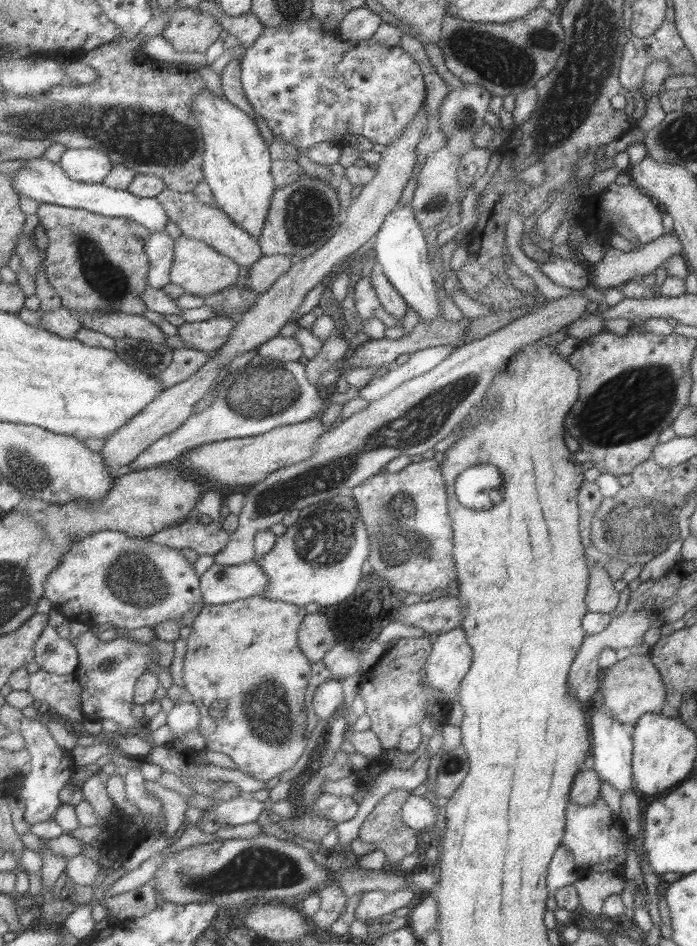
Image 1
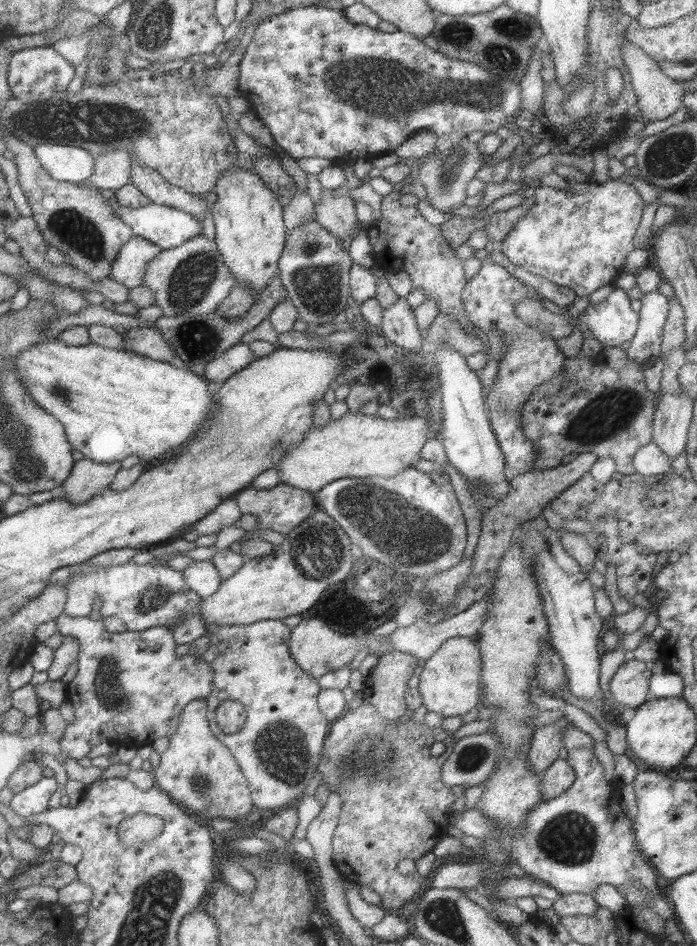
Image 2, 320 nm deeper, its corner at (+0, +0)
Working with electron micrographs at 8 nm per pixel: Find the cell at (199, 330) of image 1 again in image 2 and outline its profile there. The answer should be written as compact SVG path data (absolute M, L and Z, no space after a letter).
M136 327L125 333L124 349L157 361L174 363L171 346L161 339L161 333L153 327Z

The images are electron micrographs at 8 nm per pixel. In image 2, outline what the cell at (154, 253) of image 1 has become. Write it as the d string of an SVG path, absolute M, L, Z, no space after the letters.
M135 236L127 242L113 266L111 278L129 288L143 285L149 262L154 261L161 248L156 243L148 242L141 236Z

